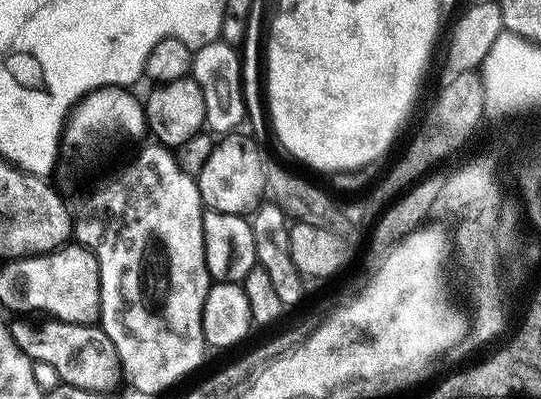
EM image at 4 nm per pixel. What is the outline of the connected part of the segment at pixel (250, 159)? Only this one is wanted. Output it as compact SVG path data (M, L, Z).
M229 133L213 146L206 165L202 165L198 182L200 202L207 210L218 213L234 213L251 216L265 198L266 173L265 156L260 156L260 147L251 139L253 136Z

